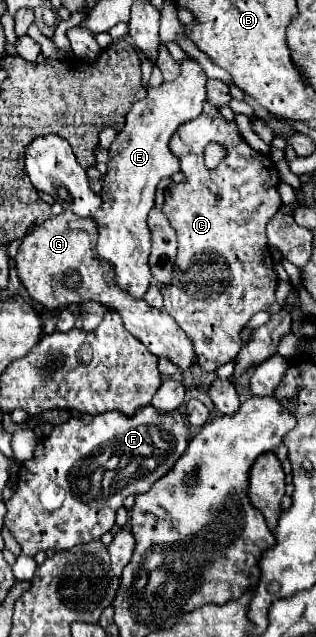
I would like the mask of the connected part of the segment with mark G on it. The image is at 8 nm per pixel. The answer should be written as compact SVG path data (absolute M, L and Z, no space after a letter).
M64 210L24 236L16 256L16 268L30 298L46 308L82 304L86 300L96 300L104 306L110 306L120 312L126 330L132 332L154 356L174 362L180 372L188 372L194 364L194 346L190 338L180 330L180 326L176 326L176 322L172 322L172 318L168 318L168 314L118 288L114 266L96 254L96 228L94 218L80 218Z

